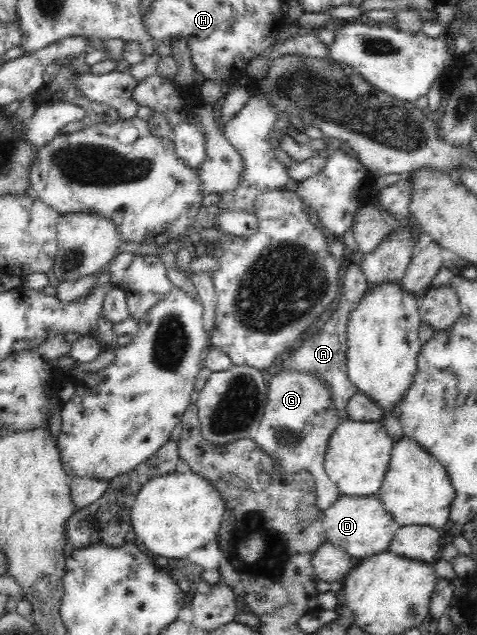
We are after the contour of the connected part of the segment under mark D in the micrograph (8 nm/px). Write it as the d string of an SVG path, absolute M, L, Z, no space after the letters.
M341 494L338 500L326 509L324 527L327 540L334 547L346 551L351 557L366 558L388 550L395 532L401 527L385 510L385 506L375 494L368 496L346 496Z

